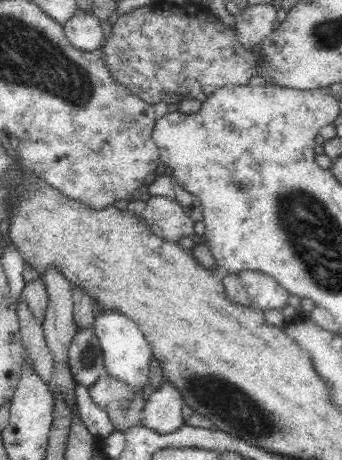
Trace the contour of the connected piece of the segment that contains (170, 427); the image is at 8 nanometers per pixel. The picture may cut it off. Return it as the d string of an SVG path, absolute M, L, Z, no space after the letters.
M163 380L146 400L145 427L158 434L168 434L178 430L184 423L183 405L179 388Z

